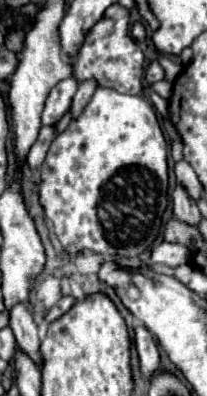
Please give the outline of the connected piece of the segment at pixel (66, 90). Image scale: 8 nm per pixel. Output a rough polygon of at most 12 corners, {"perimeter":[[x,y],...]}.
{"perimeter":[[74,77],[62,79],[48,95],[42,123],[52,125],[70,109],[78,89]]}

